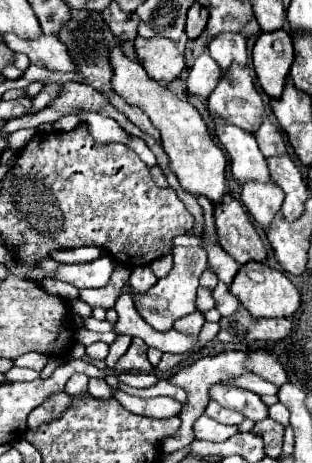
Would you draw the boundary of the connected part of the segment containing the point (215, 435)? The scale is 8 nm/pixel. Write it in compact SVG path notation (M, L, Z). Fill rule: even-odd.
M202 415L196 423L194 423L194 435L196 439L206 439L206 441L214 441L214 443L220 443L220 441L226 441L230 439L232 435L238 433L238 427L236 425L222 425L206 415Z

